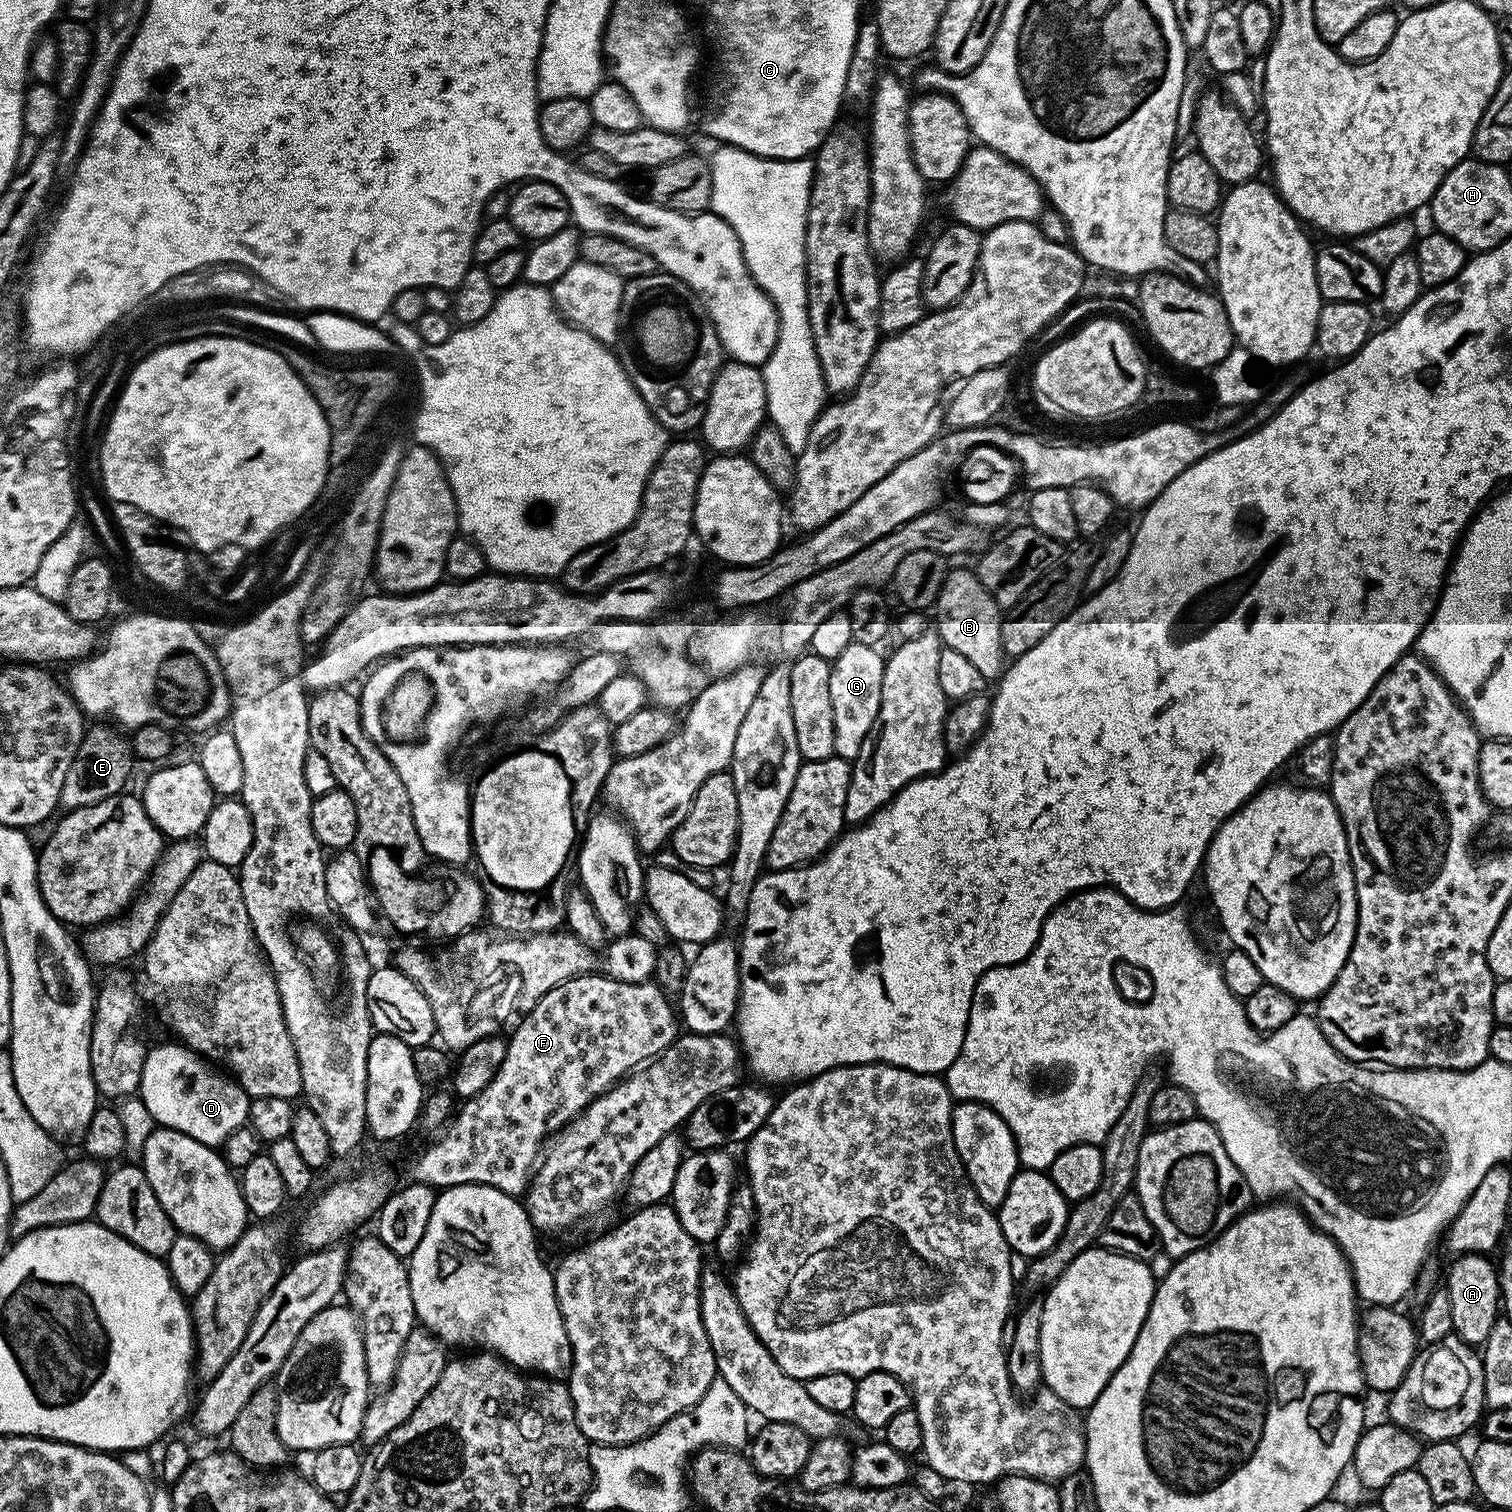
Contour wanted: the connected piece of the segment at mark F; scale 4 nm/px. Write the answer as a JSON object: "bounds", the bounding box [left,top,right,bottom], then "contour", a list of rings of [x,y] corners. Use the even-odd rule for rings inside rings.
{"bounds":[419,974,678,1197],"contour":[[[607,974],[596,975],[575,976],[565,984],[559,984],[554,990],[550,990],[534,1007],[527,1009],[525,1016],[528,1017],[517,1026],[512,1040],[510,1036],[507,1041],[506,1058],[502,1058],[502,1066],[498,1066],[498,1074],[494,1074],[490,1086],[486,1086],[486,1090],[482,1090],[477,1096],[471,1096],[471,1098],[459,1105],[458,1111],[451,1117],[447,1127],[443,1129],[443,1131],[445,1130],[444,1137],[441,1140],[434,1141],[433,1144],[429,1143],[424,1148],[428,1156],[422,1151],[419,1153],[424,1158],[424,1164],[420,1164],[420,1176],[428,1176],[428,1185],[433,1190],[462,1188],[465,1186],[494,1186],[494,1190],[502,1190],[507,1196],[523,1197],[527,1193],[529,1183],[534,1175],[534,1169],[541,1159],[542,1149],[545,1147],[549,1137],[559,1132],[570,1121],[575,1120],[580,1113],[585,1112],[596,1101],[596,1097],[601,1096],[603,1092],[609,1092],[625,1076],[637,1071],[645,1062],[659,1057],[676,1041],[678,1035],[678,1029],[676,1029],[676,1024],[678,1026],[678,1012],[674,1007],[673,1001],[664,996],[663,990],[657,983],[618,982],[617,980],[611,980]]]}

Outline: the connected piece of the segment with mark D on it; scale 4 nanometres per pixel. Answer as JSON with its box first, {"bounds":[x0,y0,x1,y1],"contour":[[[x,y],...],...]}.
{"bounds":[138,1043,250,1148],"contour":[[[179,1043],[149,1047],[142,1066],[138,1099],[146,1110],[150,1110],[159,1127],[173,1128],[208,1148],[216,1148],[223,1145],[234,1130],[248,1124],[250,1097],[231,1075],[215,1070],[220,1071],[207,1059]]]}

